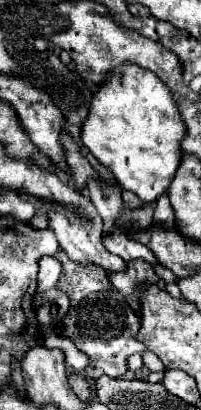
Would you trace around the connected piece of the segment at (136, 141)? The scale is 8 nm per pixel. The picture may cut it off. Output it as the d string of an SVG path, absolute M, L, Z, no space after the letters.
M123 64L119 70L119 78L109 78L109 84L95 92L81 140L113 172L123 190L135 192L143 202L155 202L169 190L181 164L185 122L169 86L159 76L135 64Z

